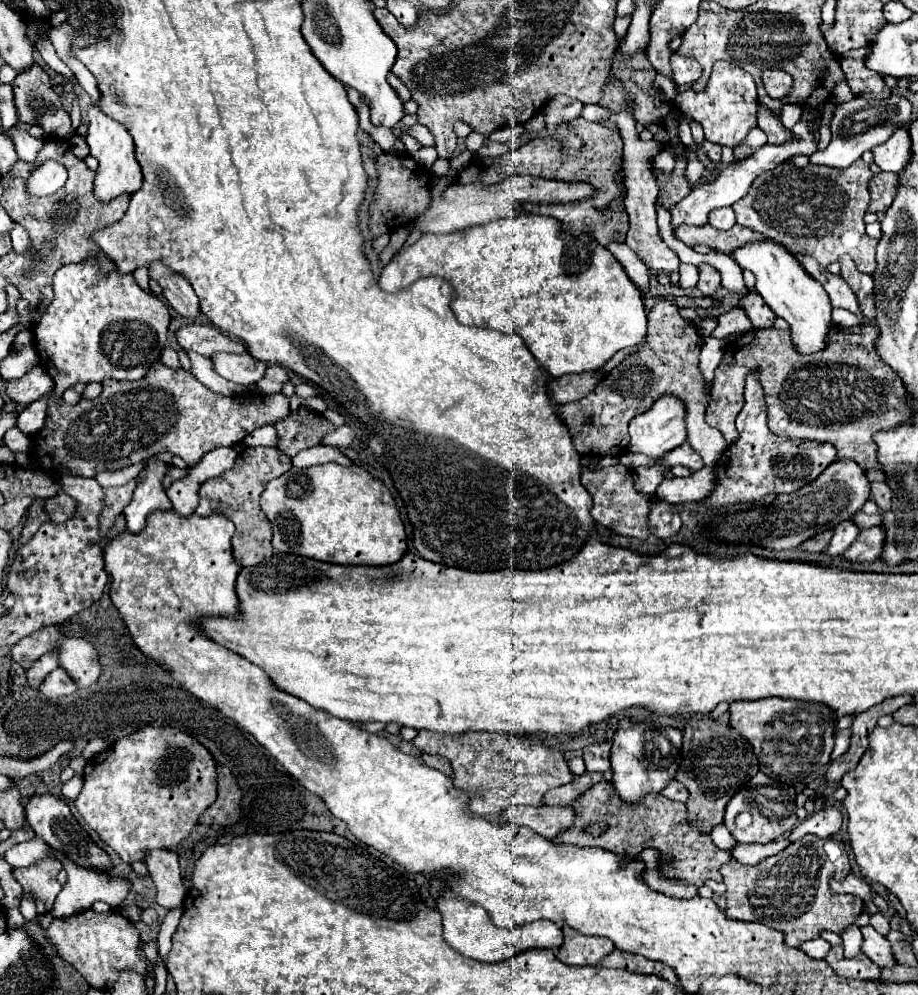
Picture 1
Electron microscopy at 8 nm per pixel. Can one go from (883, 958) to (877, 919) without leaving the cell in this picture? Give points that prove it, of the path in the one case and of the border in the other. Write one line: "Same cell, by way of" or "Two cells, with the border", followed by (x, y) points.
Two cells, with the border (870, 925), (874, 928), (874, 931), (877, 931), (881, 936), (887, 937)

